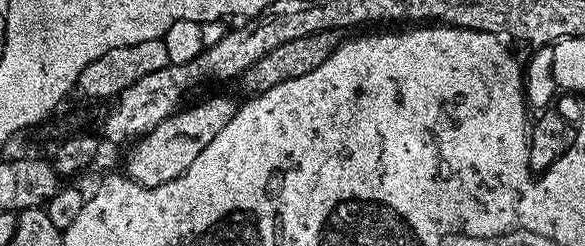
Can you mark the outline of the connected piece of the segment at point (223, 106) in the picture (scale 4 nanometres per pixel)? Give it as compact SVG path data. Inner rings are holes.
M213 96L192 108L184 107L165 118L152 132L139 137L130 145L131 153L127 156L125 175L128 180L137 182L146 188L163 186L165 182L173 182L173 178L181 178L185 170L217 138L218 134L229 126L230 119L236 114L236 101L227 96Z

